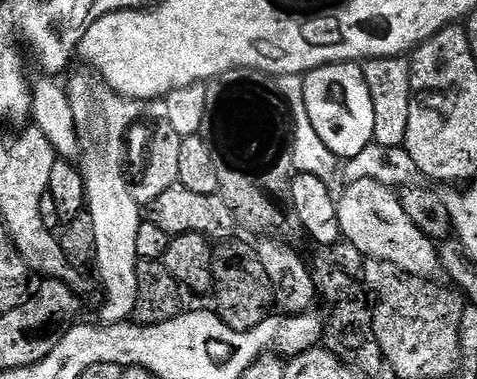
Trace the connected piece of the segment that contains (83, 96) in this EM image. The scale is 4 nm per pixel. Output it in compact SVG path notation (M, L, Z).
M81 69L82 71L76 72L70 79L70 81L66 83L67 95L69 97L69 104L72 105L72 113L73 113L73 121L76 123L77 129L77 141L78 141L78 168L84 177L85 181L85 191L86 191L86 201L87 206L86 209L90 213L92 217L93 224L95 226L95 234L96 234L96 259L94 262L94 269L98 271L98 277L102 283L102 287L104 289L104 299L102 301L102 305L100 307L100 319L99 322L101 324L108 323L122 323L126 320L129 320L134 313L135 305L136 305L136 296L139 293L139 277L138 277L138 265L139 265L139 257L136 253L137 246L137 230L140 229L140 225L144 221L144 213L141 207L141 204L138 204L133 195L133 190L131 189L130 184L128 185L126 181L126 171L124 169L126 165L126 135L128 133L128 129L133 125L134 121L138 117L138 107L139 104L133 99L126 99L120 94L116 94L116 92L109 86L102 78L99 77L97 72L91 71L89 69Z

